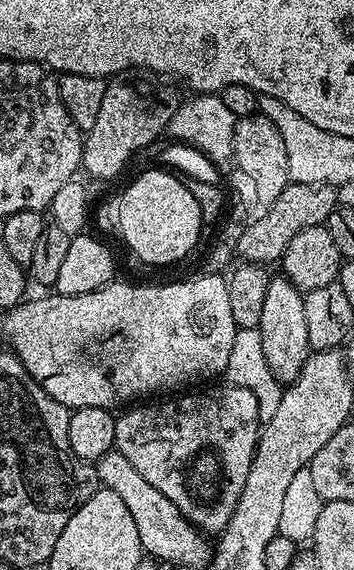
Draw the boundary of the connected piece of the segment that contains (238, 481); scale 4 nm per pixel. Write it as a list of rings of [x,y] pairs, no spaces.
[[[235,385],[228,386],[229,387],[208,387],[205,391],[188,389],[185,390],[188,391],[185,395],[176,395],[173,399],[166,400],[165,403],[144,401],[139,405],[129,406],[116,415],[115,450],[120,451],[122,457],[126,457],[126,461],[130,461],[130,465],[134,465],[134,469],[138,469],[138,473],[142,473],[142,477],[146,477],[146,481],[150,481],[150,485],[154,485],[154,489],[158,489],[158,493],[163,493],[166,497],[170,497],[170,501],[174,501],[174,505],[180,510],[182,518],[187,519],[188,522],[201,533],[209,533],[208,531],[219,533],[223,531],[225,525],[232,520],[232,514],[238,505],[238,497],[242,493],[242,489],[246,485],[246,477],[250,473],[250,465],[256,452],[256,440],[260,438],[262,412],[258,409],[258,401],[254,397],[254,393],[250,393],[250,389],[246,389],[245,387],[237,387]]]

